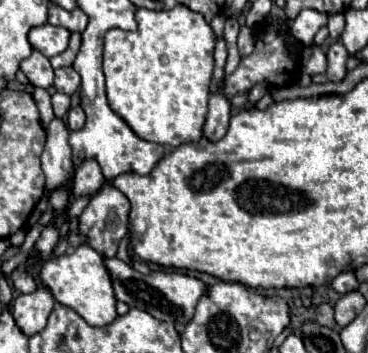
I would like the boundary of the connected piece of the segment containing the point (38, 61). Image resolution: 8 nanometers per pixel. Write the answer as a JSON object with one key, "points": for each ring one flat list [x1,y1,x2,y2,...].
{"points":[[33,50,33,54,29,58,25,58,19,68,23,70,23,74,29,78,29,82,33,86,49,88,53,84,53,68,49,64,49,58,45,58,37,50]]}

